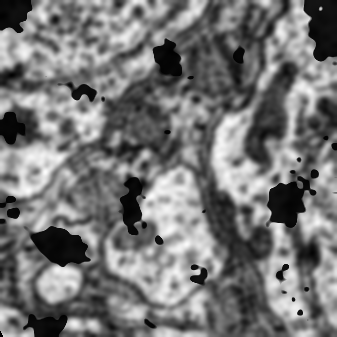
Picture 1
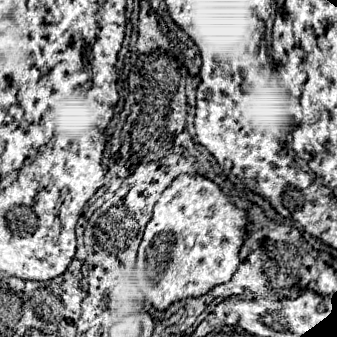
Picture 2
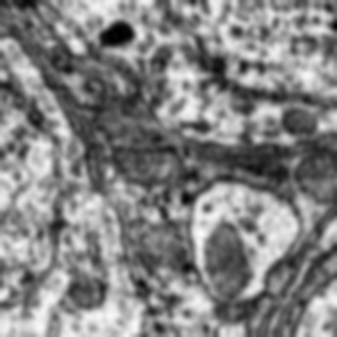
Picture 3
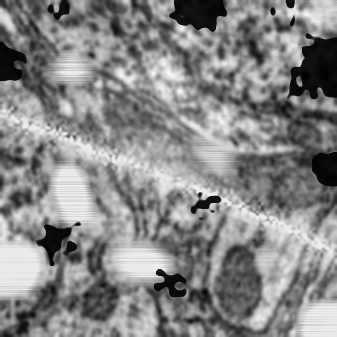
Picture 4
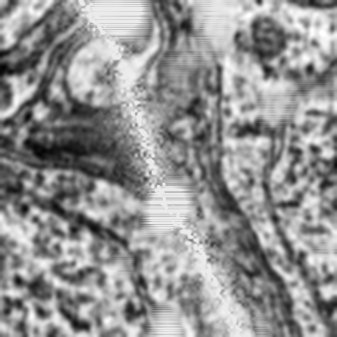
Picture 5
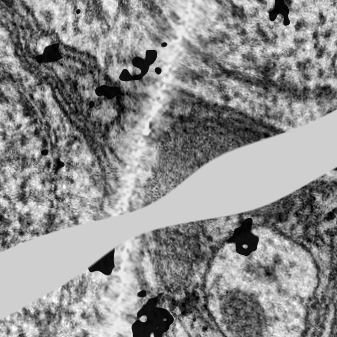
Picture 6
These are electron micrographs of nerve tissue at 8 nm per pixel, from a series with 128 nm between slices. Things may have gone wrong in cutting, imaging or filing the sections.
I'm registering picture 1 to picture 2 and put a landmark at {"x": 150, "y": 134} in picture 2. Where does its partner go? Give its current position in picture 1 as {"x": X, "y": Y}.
{"x": 161, "y": 124}

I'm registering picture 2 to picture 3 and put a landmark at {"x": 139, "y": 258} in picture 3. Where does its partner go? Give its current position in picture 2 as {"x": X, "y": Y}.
{"x": 92, "y": 228}

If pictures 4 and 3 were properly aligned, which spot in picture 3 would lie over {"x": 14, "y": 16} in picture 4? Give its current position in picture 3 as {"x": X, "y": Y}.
{"x": 30, "y": 18}

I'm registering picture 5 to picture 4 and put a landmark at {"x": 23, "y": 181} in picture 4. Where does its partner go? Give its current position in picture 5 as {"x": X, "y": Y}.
{"x": 304, "y": 186}

